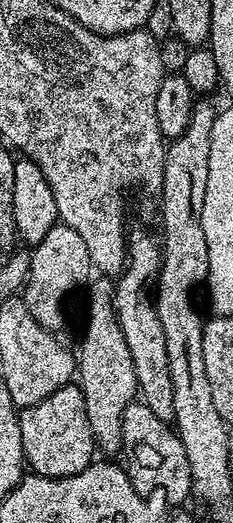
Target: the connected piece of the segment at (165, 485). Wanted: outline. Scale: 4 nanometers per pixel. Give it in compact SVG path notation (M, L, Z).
M134 400L122 412L124 429L123 457L128 457L126 469L134 488L141 492L161 490L172 502L184 502L193 497L192 465L186 456L186 448L180 435L169 423L158 420L150 408L139 400Z

